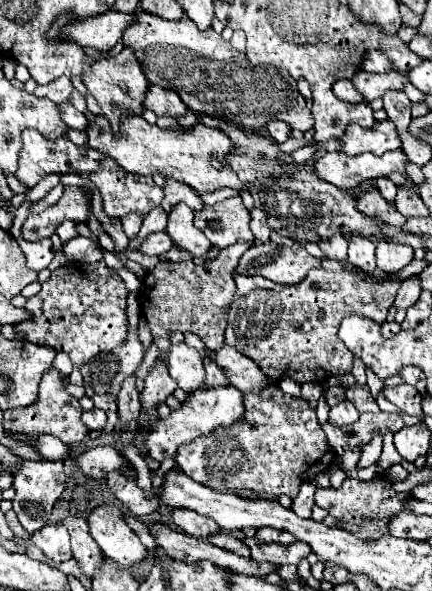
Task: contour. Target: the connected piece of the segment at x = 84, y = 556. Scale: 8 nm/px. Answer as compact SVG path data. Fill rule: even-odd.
M71 515L71 517L65 517L61 523L71 533L71 549L73 549L73 557L79 561L79 567L83 569L85 575L93 575L95 569L101 565L103 553L99 551L97 543L91 539L87 521L83 517Z

